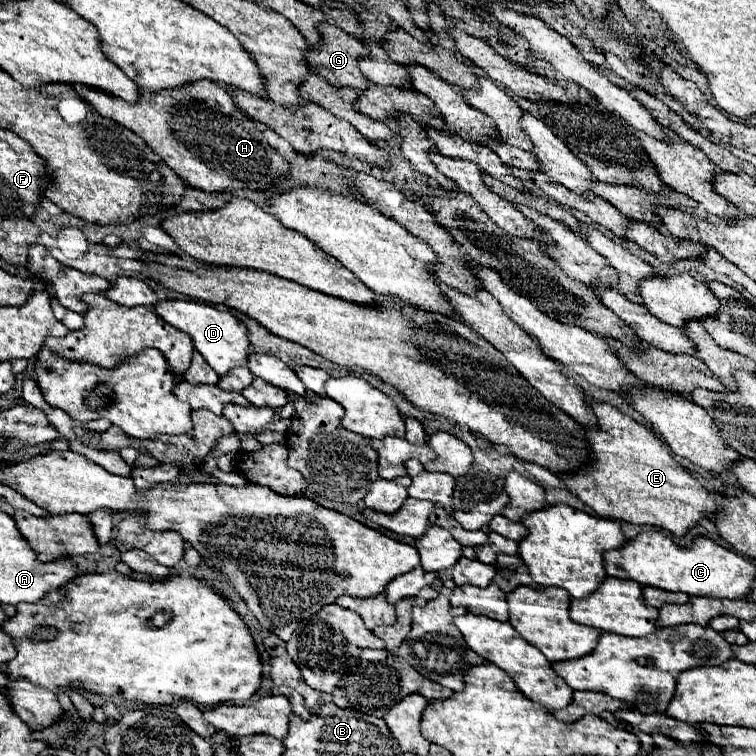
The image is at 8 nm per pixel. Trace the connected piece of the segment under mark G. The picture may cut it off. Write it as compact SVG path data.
M325 22L325 24L321 26L321 38L323 38L323 42L321 42L323 46L321 46L321 48L319 48L319 46L313 48L313 52L309 54L309 60L311 60L311 64L315 66L315 72L317 72L319 76L323 76L323 78L325 78L331 86L335 86L335 88L367 90L367 88L371 86L371 82L369 82L367 76L359 70L359 60L369 54L367 46L365 46L361 40L345 34L341 28L337 28L335 24L329 24L329 22Z

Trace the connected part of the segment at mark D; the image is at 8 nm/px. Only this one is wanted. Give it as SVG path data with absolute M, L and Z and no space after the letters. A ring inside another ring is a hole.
M161 300L159 304L153 304L151 308L167 324L187 332L193 340L193 348L207 360L207 364L217 374L223 376L235 366L247 366L247 356L251 352L247 328L229 310L217 310L215 306L209 306L197 300Z

